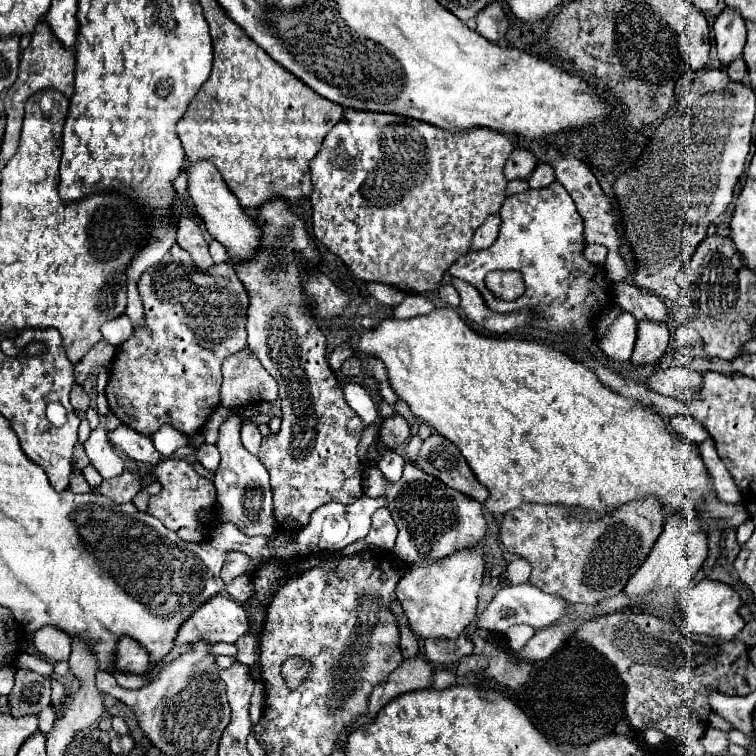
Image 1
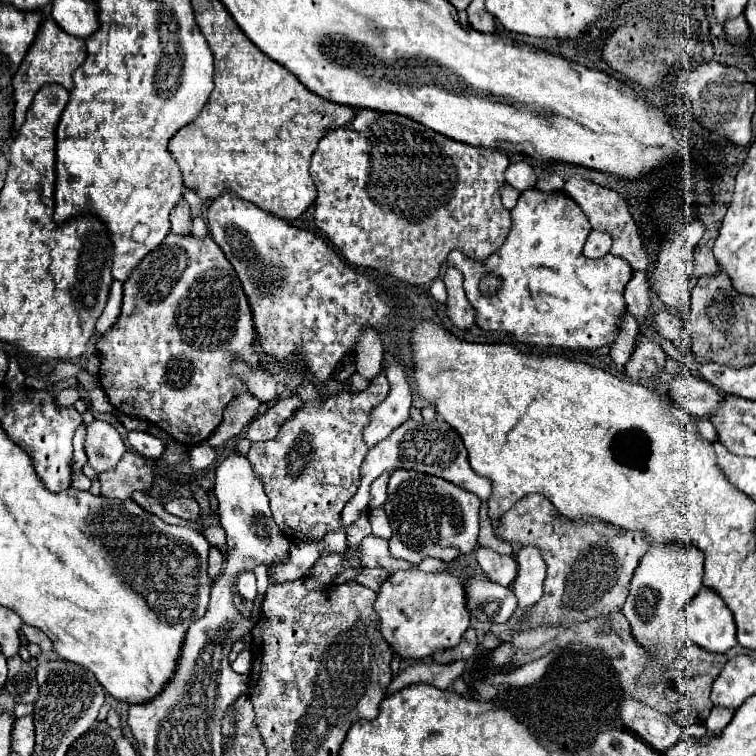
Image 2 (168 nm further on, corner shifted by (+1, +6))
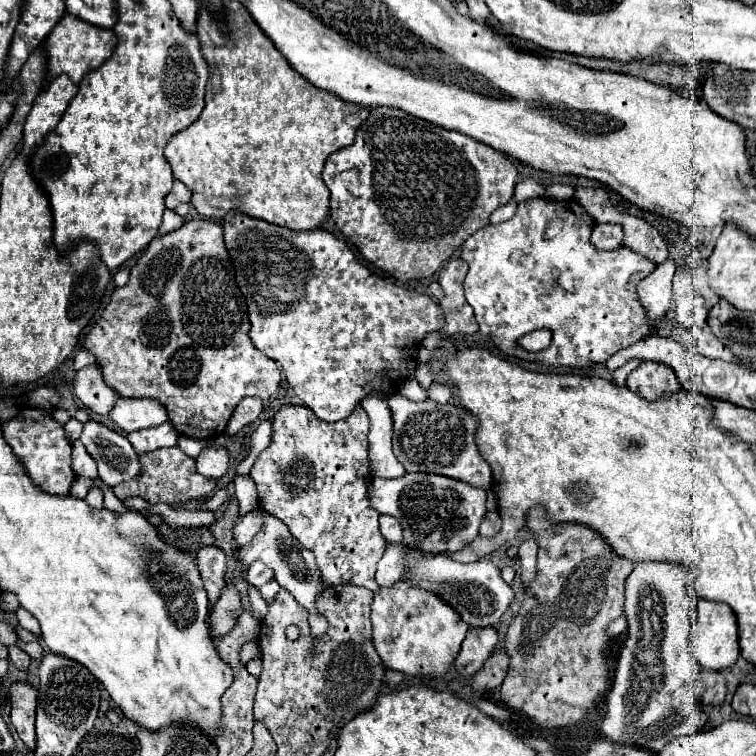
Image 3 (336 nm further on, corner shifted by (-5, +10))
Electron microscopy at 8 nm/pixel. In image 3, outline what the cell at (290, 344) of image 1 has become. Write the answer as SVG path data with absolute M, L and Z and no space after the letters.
M284 404L272 418L272 440L266 450L262 450L252 466L252 480L256 482L260 506L280 518L294 538L316 554L318 568L322 572L324 589L336 584L354 584L366 586L372 592L378 592L374 572L376 564L386 550L386 542L378 530L378 512L370 506L368 484L372 480L368 464L368 416L358 406L346 420L324 422L310 408Z

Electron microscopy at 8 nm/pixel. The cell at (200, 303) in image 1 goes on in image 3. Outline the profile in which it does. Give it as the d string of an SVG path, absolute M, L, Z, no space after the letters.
M190 218L182 228L154 238L136 260L128 284L112 290L110 304L82 342L94 354L96 366L112 390L124 398L150 396L160 400L178 434L198 440L222 434L242 398L258 396L268 400L280 386L278 364L250 342L248 306L236 286L234 266L220 226L218 220Z

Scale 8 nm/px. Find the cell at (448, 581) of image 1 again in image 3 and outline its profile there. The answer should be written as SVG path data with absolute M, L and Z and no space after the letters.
M402 580L392 588L380 588L374 596L372 642L386 670L396 670L406 676L440 678L454 664L466 630L468 626L458 618L456 610L438 600L438 596L414 590Z

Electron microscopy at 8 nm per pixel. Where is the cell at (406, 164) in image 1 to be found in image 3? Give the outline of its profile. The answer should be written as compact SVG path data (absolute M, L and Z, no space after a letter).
M378 106L378 108L372 108L370 112L370 118L358 128L358 134L356 134L356 142L348 148L342 148L338 152L334 152L328 160L326 160L326 166L324 166L324 172L322 172L322 178L324 178L324 184L328 186L330 190L330 216L332 220L336 222L336 226L340 228L340 232L358 248L358 252L364 256L364 260L368 260L370 264L378 266L380 270L388 272L392 278L396 278L398 282L408 282L408 280L420 280L420 278L430 278L432 274L436 274L440 268L442 268L442 262L448 260L462 244L466 238L470 238L476 230L484 228L488 224L488 218L490 214L506 204L512 196L514 196L514 186L516 186L516 166L502 154L494 152L490 146L466 136L466 134L460 134L460 132L452 132L452 130L446 130L446 128L440 128L436 124L430 124L426 120L420 120L420 118L414 118L410 116L408 112L404 110L398 110L398 108L386 108L386 106Z

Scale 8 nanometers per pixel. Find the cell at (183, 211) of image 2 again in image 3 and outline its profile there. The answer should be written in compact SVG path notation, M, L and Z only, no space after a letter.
M174 180L174 186L172 186L172 190L166 194L166 208L170 208L170 210L174 210L174 206L178 206L180 202L184 202L184 200L190 200L190 190L182 184L182 182L178 182L178 180Z

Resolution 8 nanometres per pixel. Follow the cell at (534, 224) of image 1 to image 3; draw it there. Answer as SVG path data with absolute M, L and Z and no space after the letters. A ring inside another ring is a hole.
M534 198L520 202L512 220L488 224L464 242L462 260L470 266L464 296L474 308L480 332L494 342L500 354L552 368L590 368L592 364L604 364L618 350L644 340L652 332L646 310L636 296L636 284L656 268L654 262L626 246L596 250L590 244L592 224L594 220L588 212L574 200ZM538 328L552 332L552 344L546 350L526 352L516 344L520 336Z

